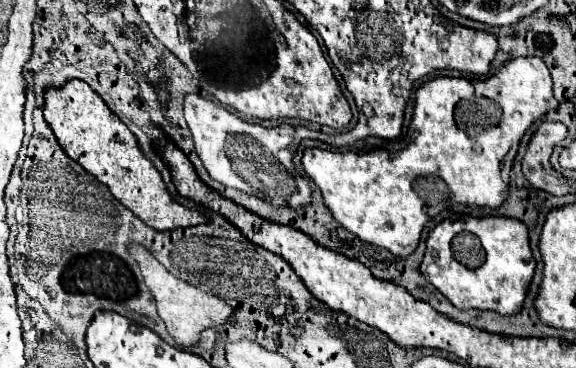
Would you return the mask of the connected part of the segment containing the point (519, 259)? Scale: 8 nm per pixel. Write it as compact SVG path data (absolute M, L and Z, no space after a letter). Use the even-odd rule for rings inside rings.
M462 215L460 219L452 221L452 219L444 219L442 223L438 223L430 235L428 235L428 241L426 241L426 253L424 253L424 259L422 259L422 275L458 309L490 309L490 311L496 311L496 313L516 313L520 311L520 305L524 301L524 295L526 295L526 289L532 281L532 275L534 275L534 259L532 259L532 251L530 251L530 245L528 245L528 229L526 225L520 221L520 219L512 219L512 217L470 217L470 215Z

